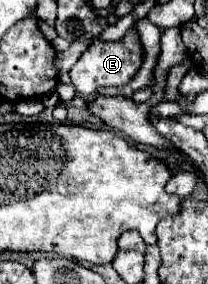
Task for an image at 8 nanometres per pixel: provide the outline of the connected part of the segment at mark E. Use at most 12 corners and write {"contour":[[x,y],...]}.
{"contour":[[139,34],[97,40],[69,74],[77,92],[123,86],[141,68]]}

